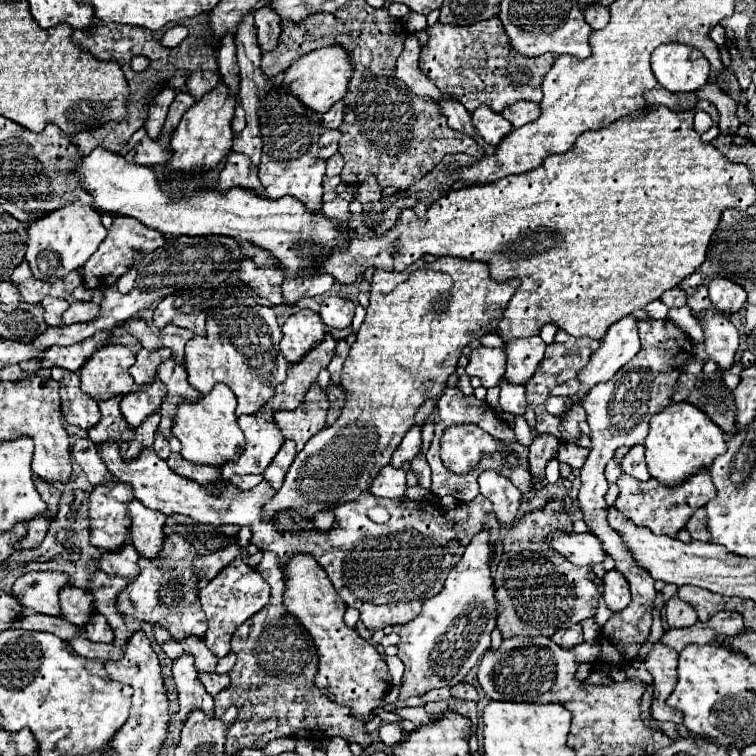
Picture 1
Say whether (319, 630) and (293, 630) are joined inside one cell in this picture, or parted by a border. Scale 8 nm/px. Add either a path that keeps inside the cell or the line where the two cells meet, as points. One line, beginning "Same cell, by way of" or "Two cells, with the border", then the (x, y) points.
Two cells, with the border (285, 577), (286, 591), (283, 597), (285, 609), (301, 621), (302, 626), (310, 633), (319, 652), (319, 666), (314, 682), (316, 685)

